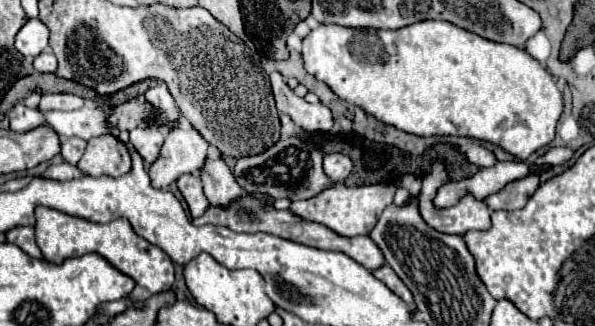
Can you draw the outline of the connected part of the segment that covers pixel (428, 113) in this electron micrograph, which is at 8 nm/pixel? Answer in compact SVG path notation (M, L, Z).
M423 20L413 26L405 26L401 30L373 30L373 28L355 30L355 28L343 28L343 26L333 26L333 24L321 24L319 28L311 30L311 34L303 40L303 62L305 62L305 70L313 74L315 78L319 78L321 82L325 82L341 100L347 100L349 104L363 108L367 114L375 116L383 124L395 126L397 130L403 130L415 136L465 136L473 140L485 140L485 142L499 146L501 150L515 156L517 160L527 160L531 154L535 154L537 150L553 142L555 126L563 112L563 98L561 98L561 90L557 88L555 78L535 58L531 58L525 50L517 50L515 46L489 42L473 32L461 30L459 26L453 26L451 22Z

